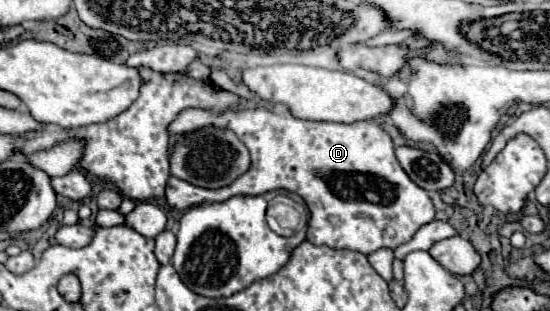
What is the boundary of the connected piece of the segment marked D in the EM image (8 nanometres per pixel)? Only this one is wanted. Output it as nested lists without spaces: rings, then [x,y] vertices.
[[[188,108],[168,124],[168,134],[186,134],[204,126],[230,128],[236,132],[250,150],[252,166],[234,184],[220,190],[204,190],[170,176],[166,200],[176,210],[188,210],[204,202],[222,202],[232,196],[256,196],[280,188],[304,198],[310,210],[308,242],[362,254],[380,248],[394,250],[412,240],[418,228],[434,220],[434,204],[428,192],[418,188],[402,170],[394,156],[390,136],[378,128],[376,122],[312,122],[294,118],[290,110],[274,114],[268,108],[224,112]]]

